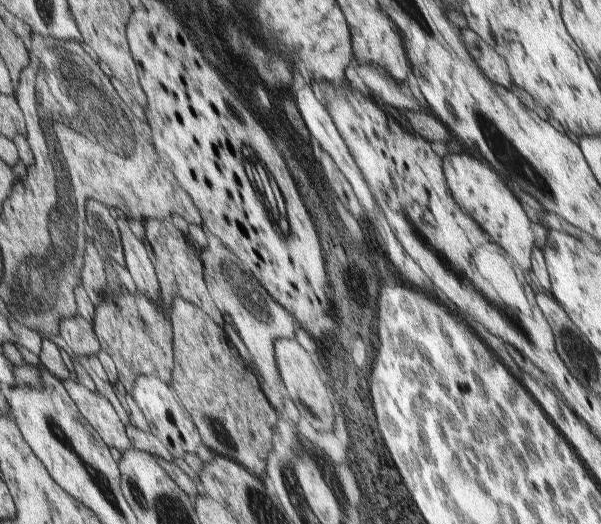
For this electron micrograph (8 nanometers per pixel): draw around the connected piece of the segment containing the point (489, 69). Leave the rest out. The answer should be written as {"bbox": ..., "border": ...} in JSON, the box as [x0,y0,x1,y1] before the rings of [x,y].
{"bbox":[463,26,513,89],"border":[[[468,26],[463,31],[463,42],[467,42],[467,47],[478,60],[478,66],[482,68],[487,78],[493,79],[495,83],[507,89],[511,88],[513,80],[511,80],[505,58],[499,55],[486,39]]]}

